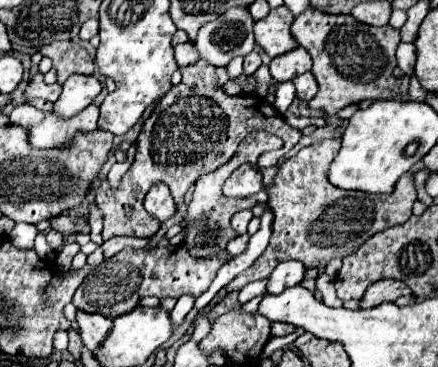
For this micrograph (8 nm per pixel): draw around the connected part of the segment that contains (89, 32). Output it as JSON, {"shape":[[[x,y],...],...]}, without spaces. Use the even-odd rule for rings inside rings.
{"shape":[[[88,19],[80,29],[80,39],[90,41],[94,35],[98,35],[98,19]]]}

